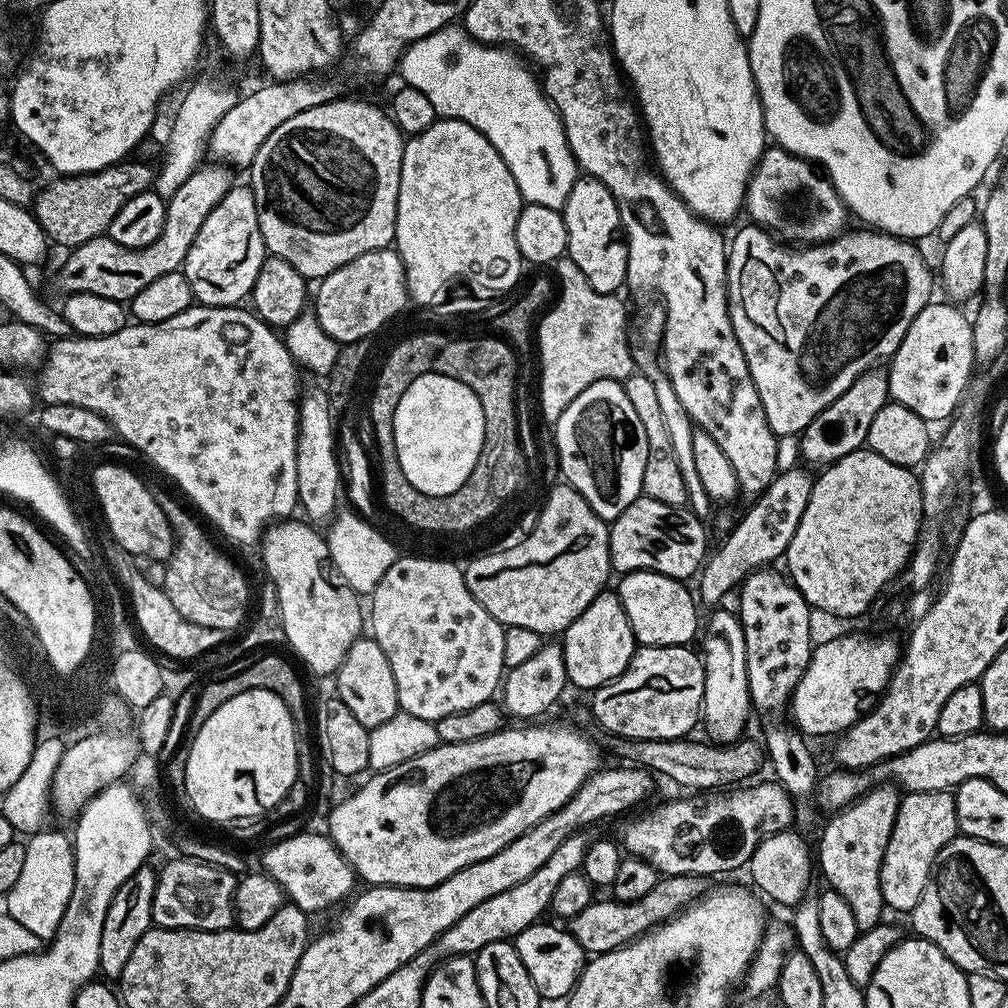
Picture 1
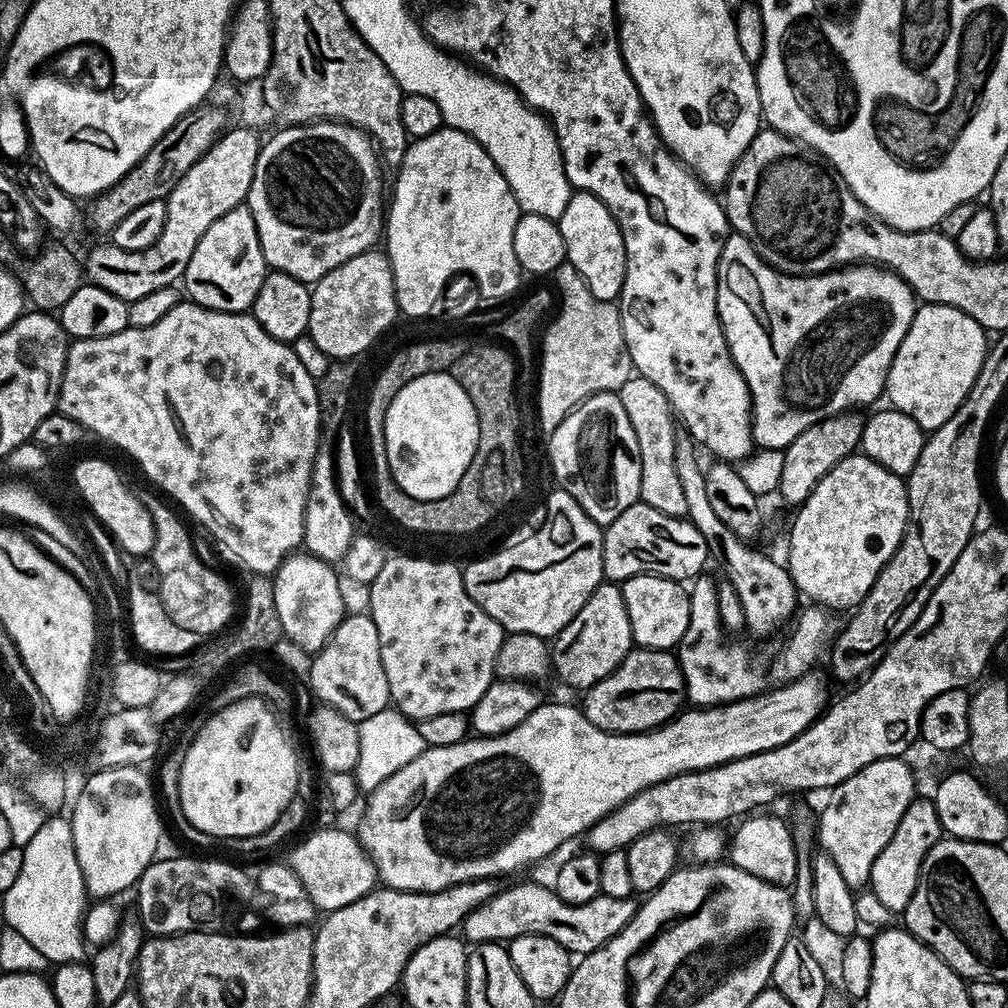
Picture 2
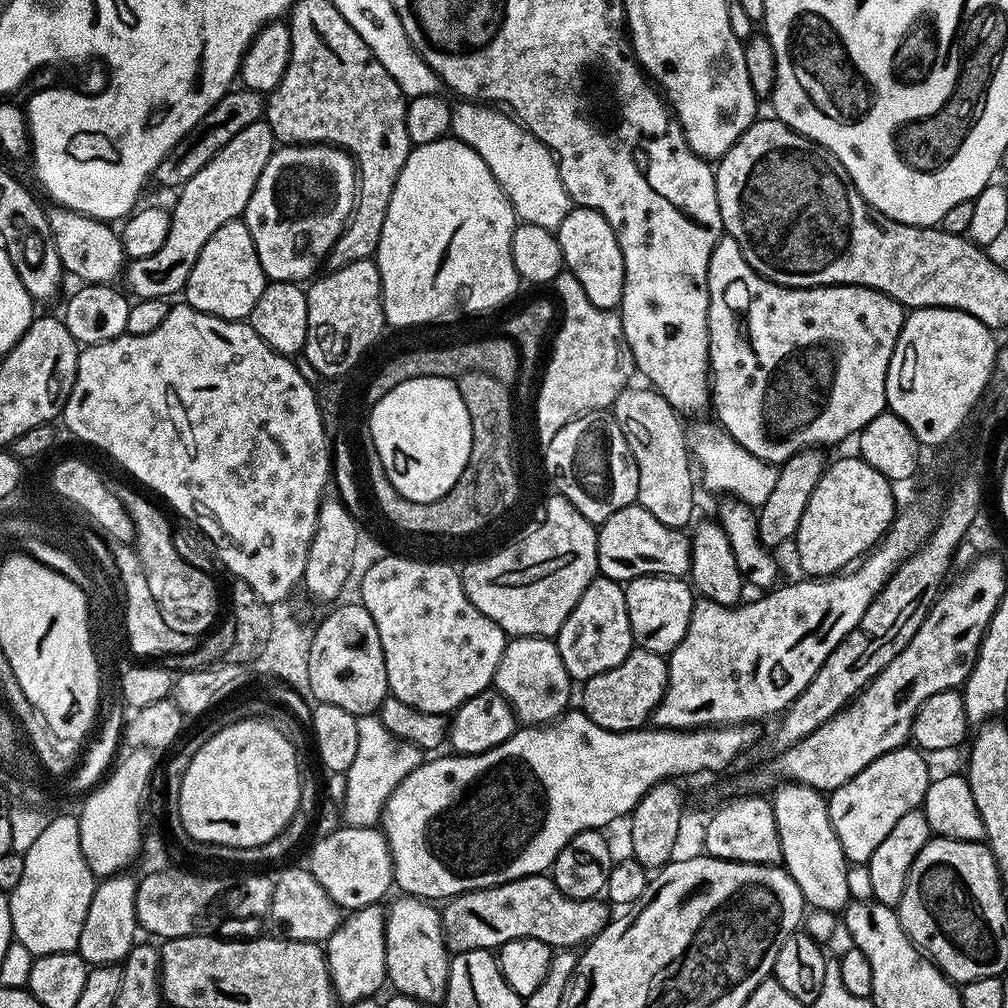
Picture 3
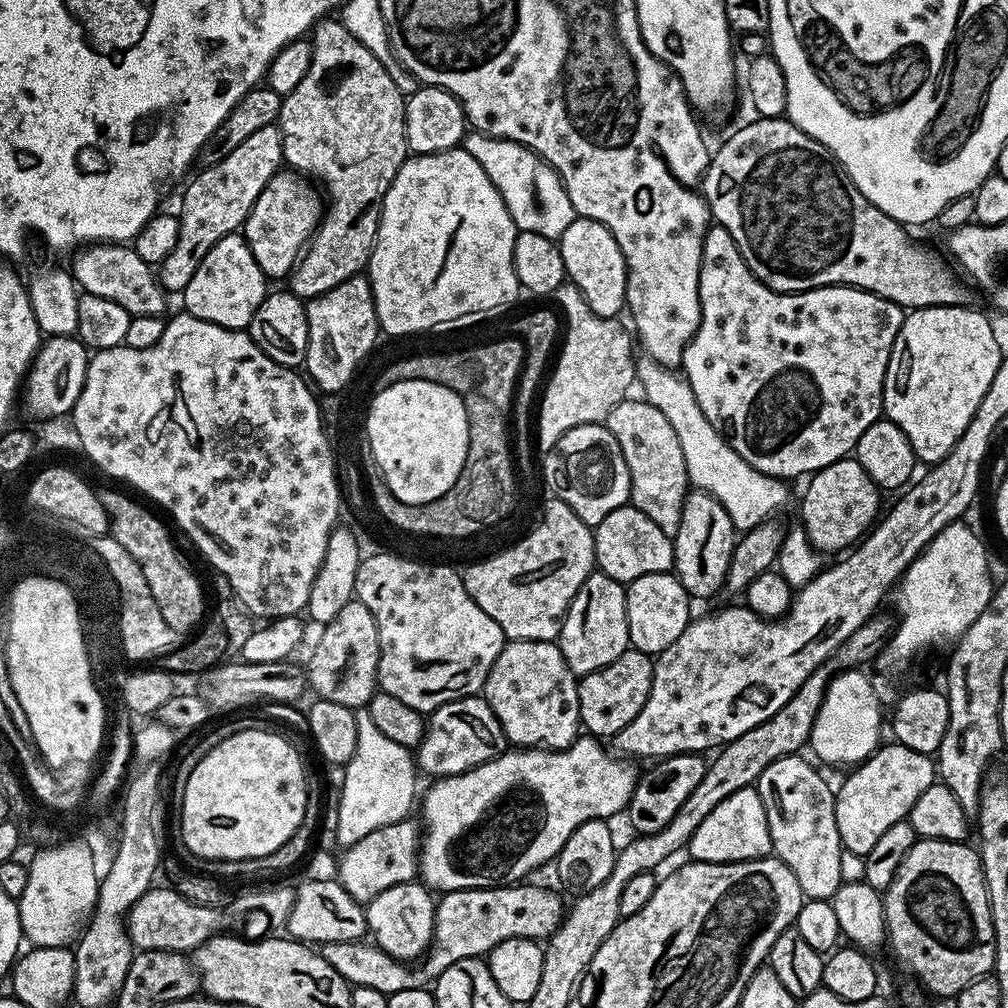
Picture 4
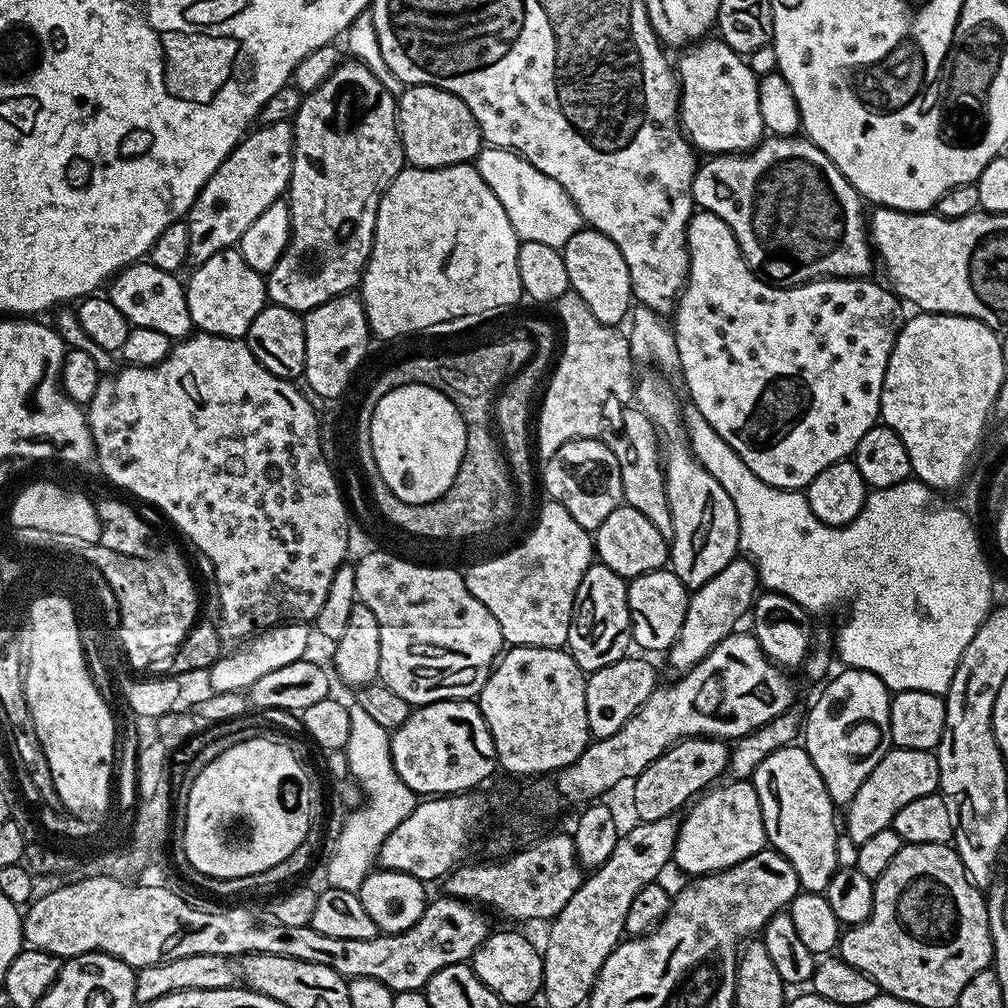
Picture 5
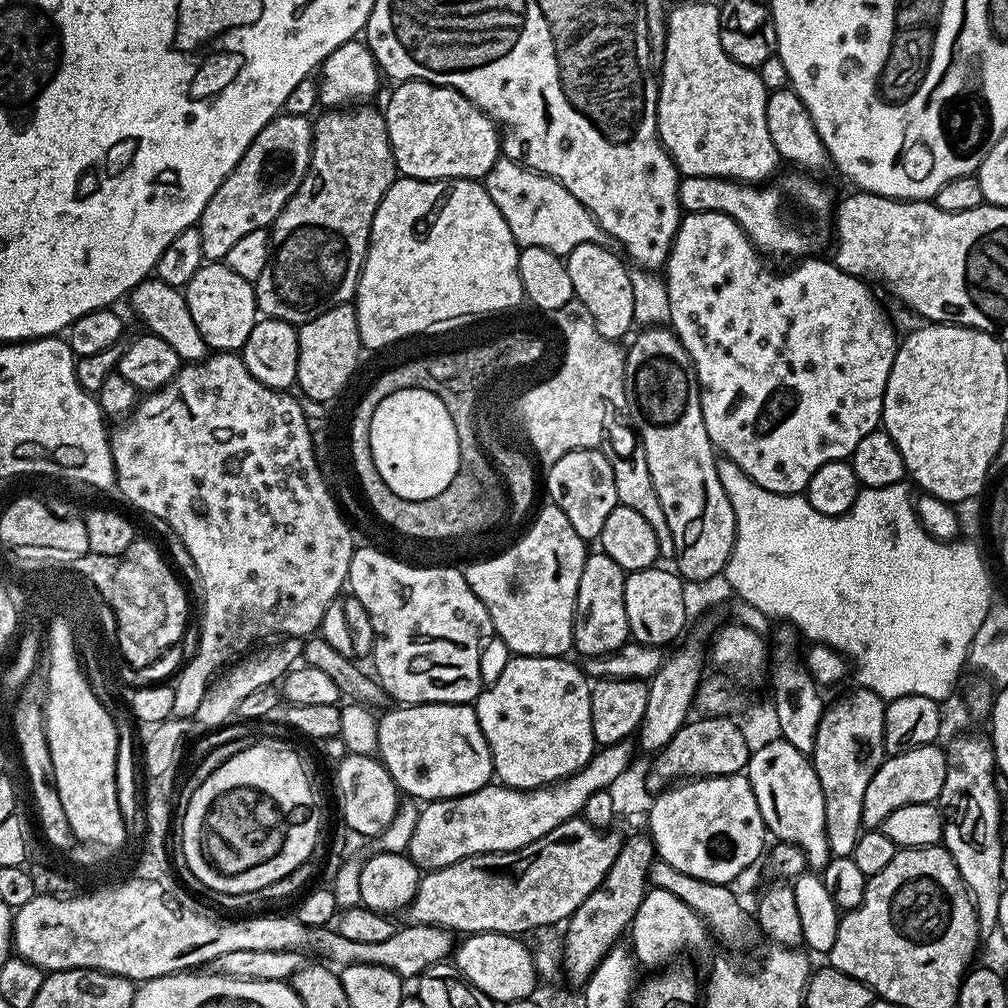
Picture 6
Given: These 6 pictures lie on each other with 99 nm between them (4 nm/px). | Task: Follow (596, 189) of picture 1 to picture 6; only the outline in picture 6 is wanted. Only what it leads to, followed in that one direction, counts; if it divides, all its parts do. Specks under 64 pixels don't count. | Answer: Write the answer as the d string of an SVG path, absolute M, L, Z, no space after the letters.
M600 242L574 246L574 250L567 254L566 263L570 270L573 297L580 300L586 310L590 310L590 318L594 318L594 326L598 326L598 334L602 334L602 338L607 340L620 342L634 328L632 272L623 259L620 261L610 249L603 248L604 246Z

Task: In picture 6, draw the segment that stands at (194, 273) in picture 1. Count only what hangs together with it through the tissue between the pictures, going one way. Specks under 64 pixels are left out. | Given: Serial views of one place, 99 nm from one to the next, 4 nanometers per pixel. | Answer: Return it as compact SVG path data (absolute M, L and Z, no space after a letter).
M205 262L182 291L186 306L190 306L194 326L198 326L198 334L202 334L209 349L239 353L258 319L253 281L242 278L242 274L234 274L234 270L223 262Z

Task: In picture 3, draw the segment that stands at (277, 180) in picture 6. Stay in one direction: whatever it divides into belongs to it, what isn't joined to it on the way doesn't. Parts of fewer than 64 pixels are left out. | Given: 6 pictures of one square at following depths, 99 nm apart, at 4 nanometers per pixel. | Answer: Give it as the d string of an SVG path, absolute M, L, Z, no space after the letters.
M261 118L239 130L226 146L218 150L179 189L180 197L176 205L170 208L170 234L166 234L166 242L162 242L158 254L127 261L122 272L122 280L128 283L127 291L142 300L162 300L172 298L175 292L176 295L183 293L190 270L194 270L194 262L198 262L198 254L202 254L202 246L206 246L206 242L210 242L212 235L226 226L226 222L243 217L250 194L254 194L254 186L258 178L262 178L262 170L266 170L266 162L270 162L277 147L277 138L270 130L268 121Z

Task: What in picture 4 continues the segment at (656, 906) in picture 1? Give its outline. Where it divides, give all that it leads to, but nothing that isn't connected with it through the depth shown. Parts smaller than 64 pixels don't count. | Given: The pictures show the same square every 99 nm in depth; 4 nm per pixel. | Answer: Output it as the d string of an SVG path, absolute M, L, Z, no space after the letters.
M517 882L503 888L467 888L445 892L436 900L436 917L432 943L419 966L396 960L374 942L330 942L319 945L318 951L349 985L378 990L383 996L398 994L398 990L423 988L434 982L454 962L462 958L487 957L494 946L510 938L543 941L560 926L566 915L566 904L556 892L532 882Z

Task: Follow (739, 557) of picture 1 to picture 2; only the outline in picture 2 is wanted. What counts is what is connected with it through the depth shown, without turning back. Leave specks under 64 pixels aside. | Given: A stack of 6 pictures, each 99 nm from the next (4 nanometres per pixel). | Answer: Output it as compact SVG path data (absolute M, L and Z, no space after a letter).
M701 574L691 581L688 592L690 622L678 645L686 700L697 708L714 708L735 700L759 696L769 687L767 666L758 657L751 656L746 645L728 637L731 636L729 629L724 627L718 614L716 586L717 581L711 580L708 574Z

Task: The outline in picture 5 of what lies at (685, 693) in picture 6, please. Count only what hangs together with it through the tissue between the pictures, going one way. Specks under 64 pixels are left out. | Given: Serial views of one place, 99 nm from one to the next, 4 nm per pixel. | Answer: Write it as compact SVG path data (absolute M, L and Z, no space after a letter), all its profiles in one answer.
M737 556L708 582L695 589L687 604L686 618L678 640L669 648L666 659L675 673L683 674L709 653L729 632L733 631L742 616L751 611L760 588L756 566L749 558Z

